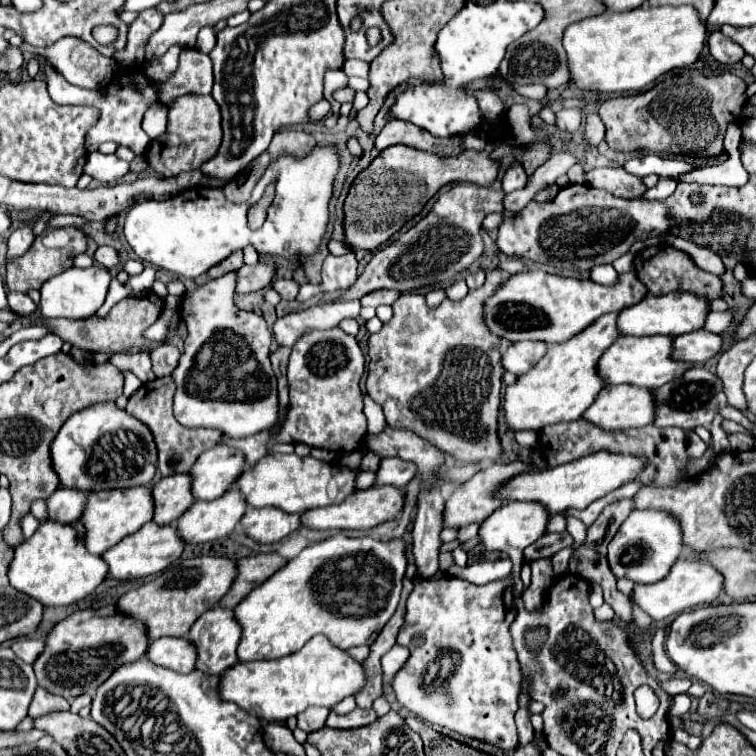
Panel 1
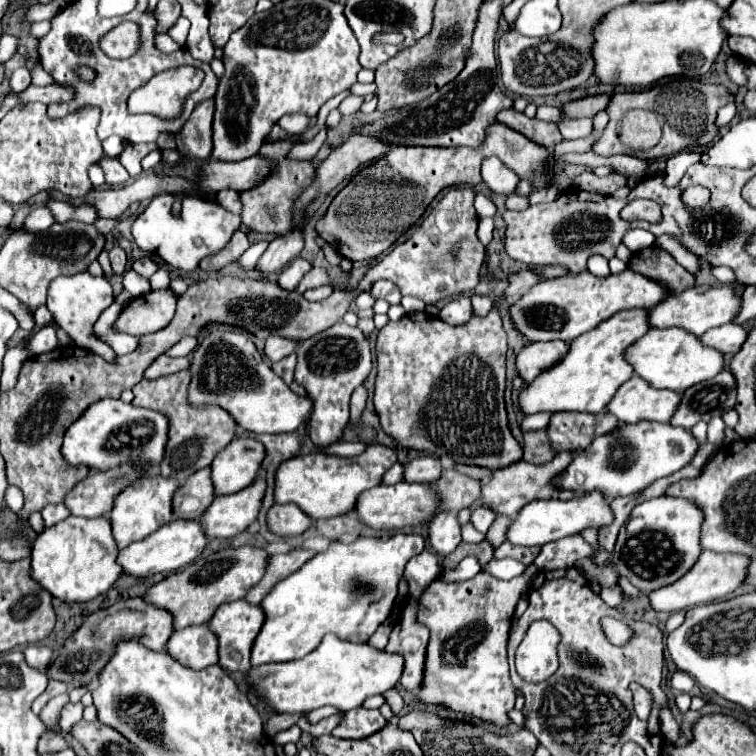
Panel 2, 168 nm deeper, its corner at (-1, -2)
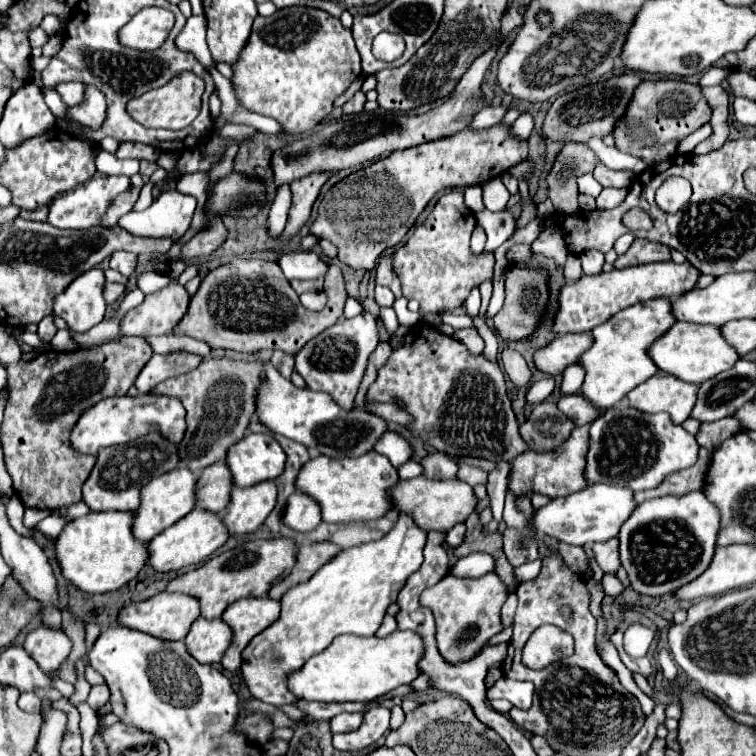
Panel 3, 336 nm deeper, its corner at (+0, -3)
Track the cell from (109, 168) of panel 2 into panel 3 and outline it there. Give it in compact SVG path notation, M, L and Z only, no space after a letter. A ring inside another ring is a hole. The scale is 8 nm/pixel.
M98 176L88 184L58 196L48 206L48 222L58 228L90 228L100 222L108 202L130 186L128 176Z

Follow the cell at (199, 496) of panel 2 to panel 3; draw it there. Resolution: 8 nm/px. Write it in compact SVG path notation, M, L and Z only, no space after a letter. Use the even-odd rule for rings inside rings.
M216 462L200 474L196 482L196 508L222 514L228 506L228 494L232 490L232 476L224 462Z

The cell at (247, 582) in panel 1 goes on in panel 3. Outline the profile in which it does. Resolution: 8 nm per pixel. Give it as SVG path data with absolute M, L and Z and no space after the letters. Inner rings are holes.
M314 542L314 544L308 544L308 546L302 546L298 552L296 552L296 564L290 572L290 576L286 576L284 580L276 582L270 590L268 590L268 598L272 600L280 600L282 594L300 584L300 582L306 582L320 566L324 566L332 556L336 556L340 552L338 546L330 544L330 542Z

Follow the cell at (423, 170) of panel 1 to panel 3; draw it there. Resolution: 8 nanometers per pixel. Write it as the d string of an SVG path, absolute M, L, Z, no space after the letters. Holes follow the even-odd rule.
M502 122L488 130L464 130L450 138L392 152L388 158L332 186L318 206L318 218L310 232L330 240L338 248L338 260L342 264L372 270L386 248L400 244L436 192L476 186L504 174L522 160L528 160L526 140L514 136L510 126Z

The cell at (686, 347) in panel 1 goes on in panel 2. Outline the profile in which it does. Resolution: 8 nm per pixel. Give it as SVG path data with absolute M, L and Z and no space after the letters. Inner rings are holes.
M729 323L729 325L721 325L717 329L709 329L701 341L707 345L707 347L717 347L721 353L729 353L729 355L735 355L741 345L745 343L747 339L747 331L741 327L741 325L735 325L735 323Z

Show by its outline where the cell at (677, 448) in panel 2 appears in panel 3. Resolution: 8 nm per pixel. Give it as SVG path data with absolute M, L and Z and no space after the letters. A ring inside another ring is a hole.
M618 402L590 426L590 450L586 456L586 480L630 488L632 492L656 488L662 480L696 462L698 442L682 426L672 424L666 412L646 414Z

